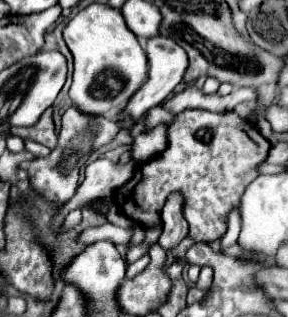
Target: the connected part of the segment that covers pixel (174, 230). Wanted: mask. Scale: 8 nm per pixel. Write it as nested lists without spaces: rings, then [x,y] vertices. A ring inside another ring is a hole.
[[[175,193],[173,197],[169,197],[169,201],[163,207],[163,213],[161,213],[163,233],[161,233],[161,237],[159,237],[157,243],[165,251],[171,251],[175,245],[179,245],[187,237],[187,231],[189,229],[187,229],[185,219],[183,219],[181,205],[183,205],[183,199],[181,199],[181,195]]]

